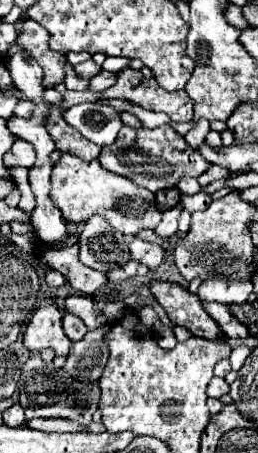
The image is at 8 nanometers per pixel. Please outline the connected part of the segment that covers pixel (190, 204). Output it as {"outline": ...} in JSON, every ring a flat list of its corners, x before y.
{"outline":[[201,189,201,191,195,193,195,195,183,195,183,197,181,197,181,207,183,207,185,211,193,213,193,211,203,211,203,209,207,209,211,201,213,201,213,197,211,197,205,189]]}

